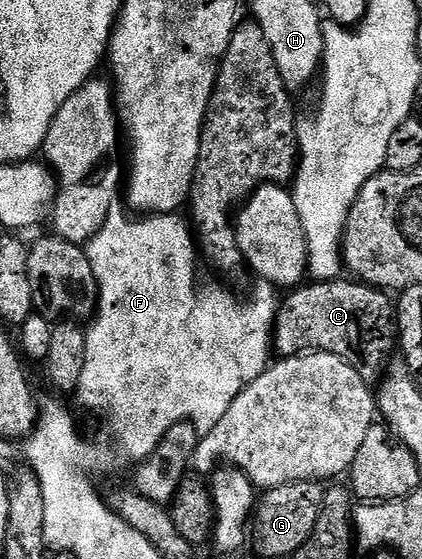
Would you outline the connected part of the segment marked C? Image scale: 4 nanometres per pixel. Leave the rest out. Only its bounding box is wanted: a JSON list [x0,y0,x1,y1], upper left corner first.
[274,278,399,381]

